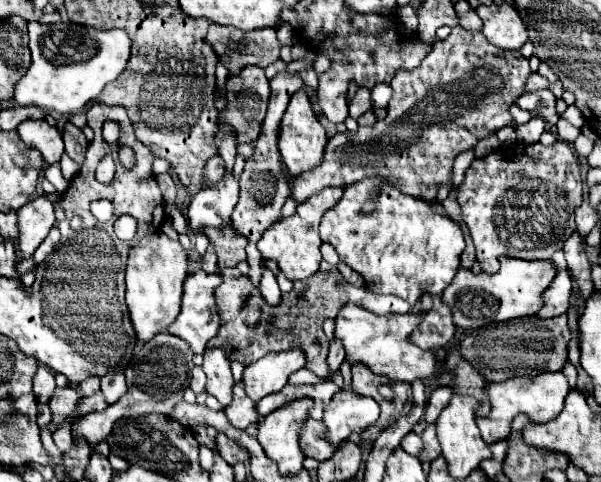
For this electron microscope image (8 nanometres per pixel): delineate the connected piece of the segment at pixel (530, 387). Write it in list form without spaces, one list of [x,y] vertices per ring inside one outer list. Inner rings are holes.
[[[540,373],[536,377],[510,377],[502,383],[488,383],[486,391],[490,397],[490,413],[488,417],[476,419],[476,425],[482,433],[484,443],[490,445],[510,435],[510,423],[520,413],[526,415],[530,423],[546,423],[554,419],[562,411],[570,387],[564,373]]]

